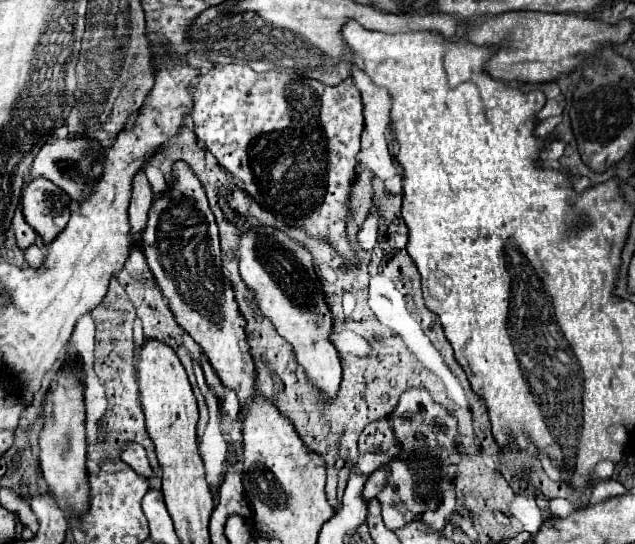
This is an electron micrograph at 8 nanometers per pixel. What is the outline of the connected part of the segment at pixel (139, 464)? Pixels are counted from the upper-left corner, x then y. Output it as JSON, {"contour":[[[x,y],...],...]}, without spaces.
{"contour":[[[129,444],[125,448],[125,452],[121,454],[121,460],[125,464],[129,464],[135,472],[143,474],[143,476],[151,476],[151,466],[149,466],[149,460],[147,460],[147,454],[145,454],[145,448],[141,448],[141,444]]]}

